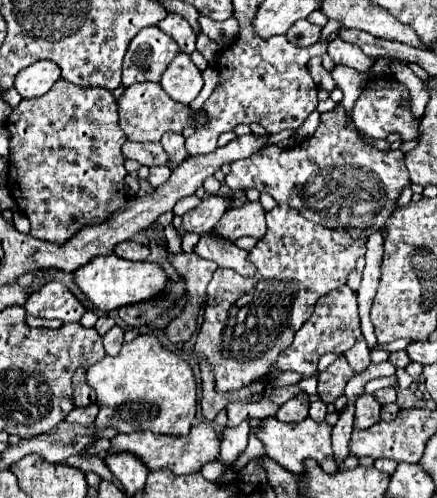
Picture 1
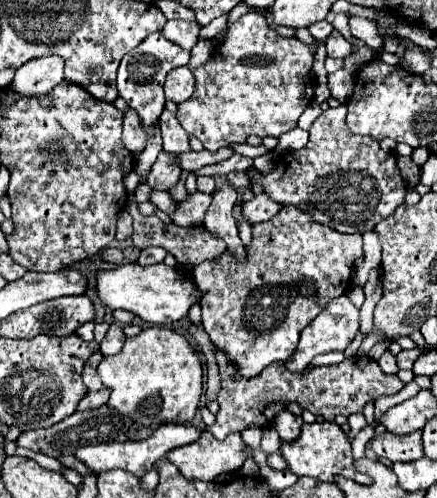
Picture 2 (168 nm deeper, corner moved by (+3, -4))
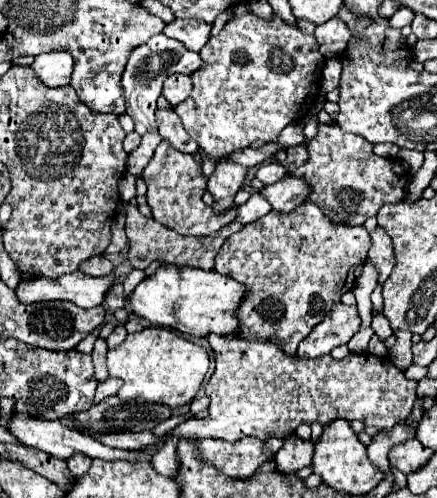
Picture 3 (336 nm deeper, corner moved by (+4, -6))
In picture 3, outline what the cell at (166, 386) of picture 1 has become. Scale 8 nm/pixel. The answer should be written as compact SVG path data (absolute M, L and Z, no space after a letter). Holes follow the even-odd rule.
M148 326L142 332L128 334L118 348L108 350L106 364L108 364L108 374L124 382L122 388L118 390L120 400L124 402L144 400L174 410L194 400L208 372L210 360L208 360L208 352L202 346L192 344L190 340L176 334L174 330Z

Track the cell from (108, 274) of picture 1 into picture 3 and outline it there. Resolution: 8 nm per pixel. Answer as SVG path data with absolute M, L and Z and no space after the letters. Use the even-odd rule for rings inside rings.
M164 266L152 276L144 278L128 296L128 304L136 316L154 324L174 328L190 336L214 334L234 334L238 330L236 308L248 288L240 282L216 274L214 270L200 270L192 266Z

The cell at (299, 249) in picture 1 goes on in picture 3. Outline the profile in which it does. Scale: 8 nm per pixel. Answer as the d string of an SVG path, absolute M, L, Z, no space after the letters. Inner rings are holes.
M312 202L300 204L288 214L268 212L260 220L246 224L240 232L232 234L224 242L214 262L216 272L222 272L248 288L248 294L244 296L242 304L236 310L238 332L234 336L248 342L250 340L274 342L282 348L284 354L294 356L300 340L304 340L310 334L310 330L320 320L324 320L324 316L332 310L332 306L340 302L340 296L348 288L346 284L352 282L354 268L366 262L366 254L370 246L372 240L366 228L334 224L328 218L324 218L320 208L316 208L316 204Z

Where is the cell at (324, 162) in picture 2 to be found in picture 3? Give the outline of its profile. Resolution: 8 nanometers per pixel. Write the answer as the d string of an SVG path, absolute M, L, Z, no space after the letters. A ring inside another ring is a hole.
M336 122L318 124L316 138L312 138L306 146L308 160L290 176L298 176L308 182L310 194L306 200L314 202L332 222L362 226L366 218L376 216L384 204L404 200L404 190L410 182L408 168L396 158L376 156L372 152L374 144L356 134L342 132Z

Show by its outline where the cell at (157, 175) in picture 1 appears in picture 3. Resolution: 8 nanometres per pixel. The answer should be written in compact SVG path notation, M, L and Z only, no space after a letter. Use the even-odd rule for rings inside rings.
M160 142L150 164L144 168L142 178L148 186L148 206L152 208L154 220L180 232L180 234L212 234L236 218L236 210L230 208L224 216L216 216L210 206L202 202L202 190L206 188L206 178L190 154L176 152L168 142Z

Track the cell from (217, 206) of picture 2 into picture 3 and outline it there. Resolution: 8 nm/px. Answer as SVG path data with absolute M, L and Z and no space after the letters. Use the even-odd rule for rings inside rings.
M222 158L214 170L214 174L208 180L208 190L214 196L212 210L216 214L222 214L234 206L234 196L240 190L242 182L246 178L246 168L232 164L230 160Z

